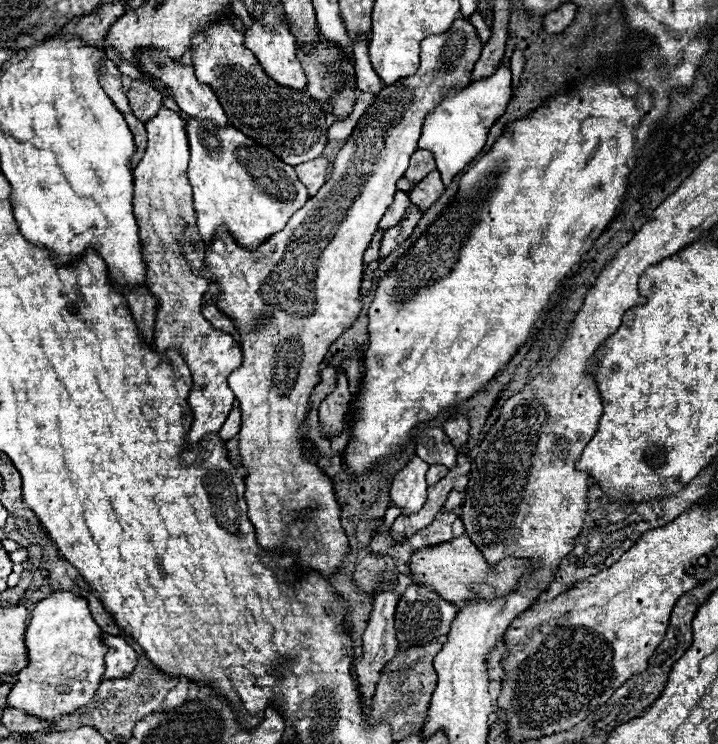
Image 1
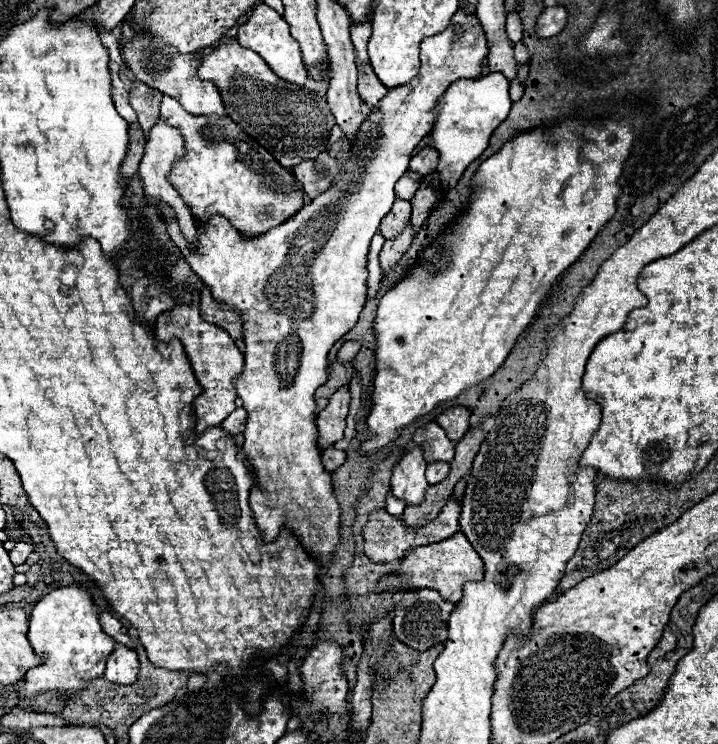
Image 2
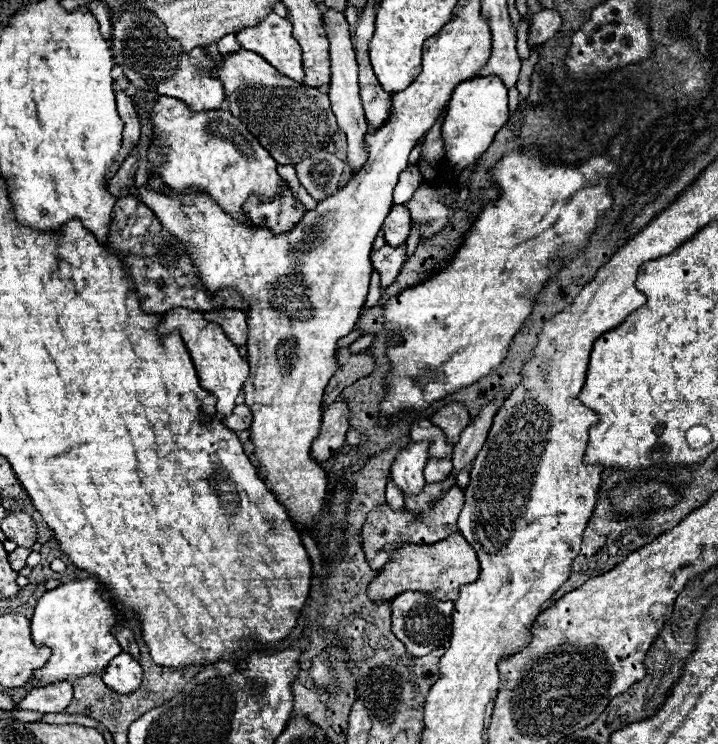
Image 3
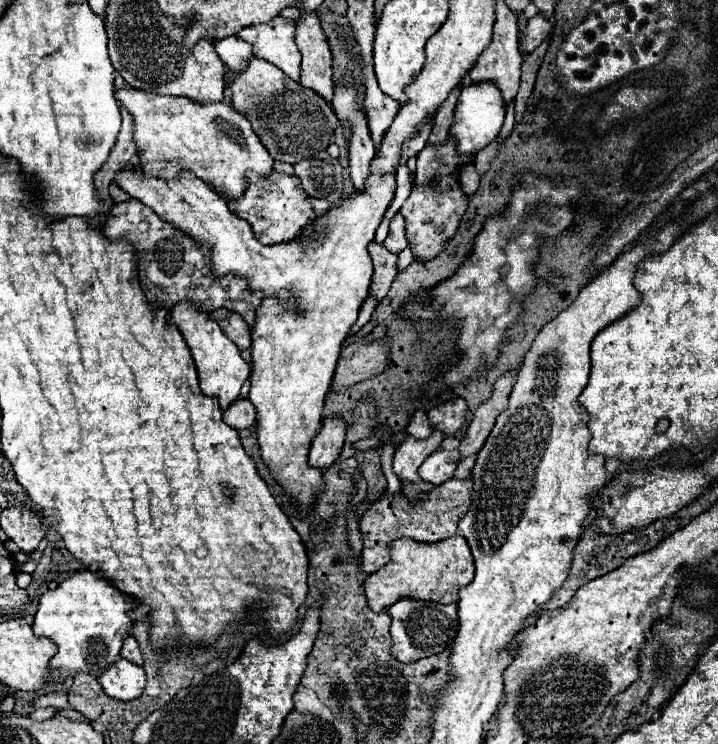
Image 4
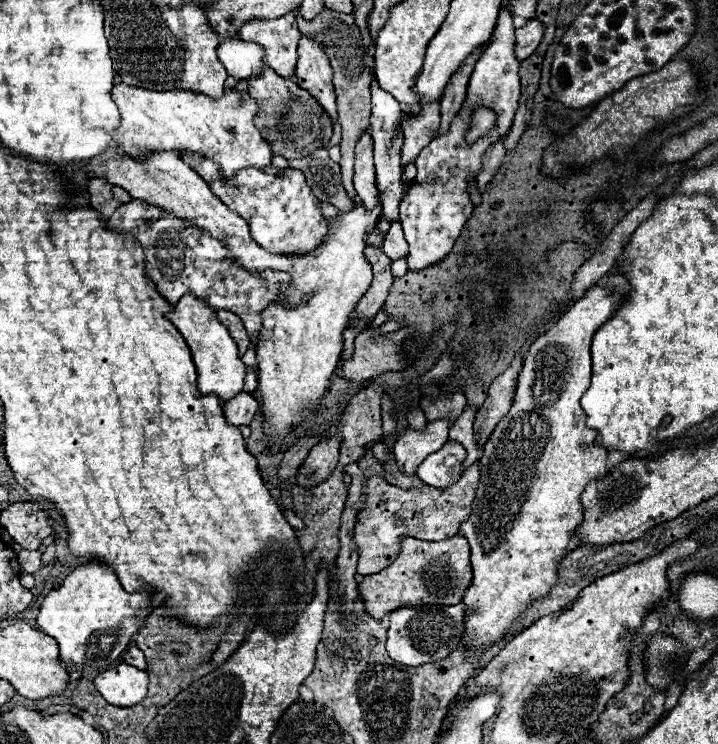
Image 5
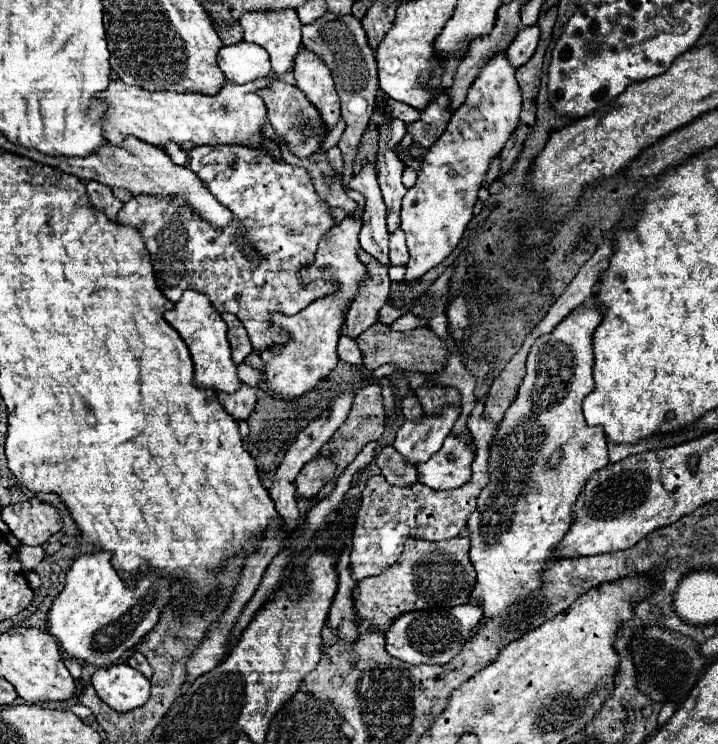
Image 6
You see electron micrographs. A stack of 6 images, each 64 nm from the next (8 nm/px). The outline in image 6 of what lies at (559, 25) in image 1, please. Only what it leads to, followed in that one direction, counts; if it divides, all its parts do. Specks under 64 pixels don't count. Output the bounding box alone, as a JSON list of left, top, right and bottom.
[508,24,540,68]

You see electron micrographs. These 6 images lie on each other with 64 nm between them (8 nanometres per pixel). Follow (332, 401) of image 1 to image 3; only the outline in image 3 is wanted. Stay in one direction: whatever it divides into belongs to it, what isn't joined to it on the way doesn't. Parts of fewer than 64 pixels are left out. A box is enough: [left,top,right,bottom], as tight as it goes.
[312,400,348,462]

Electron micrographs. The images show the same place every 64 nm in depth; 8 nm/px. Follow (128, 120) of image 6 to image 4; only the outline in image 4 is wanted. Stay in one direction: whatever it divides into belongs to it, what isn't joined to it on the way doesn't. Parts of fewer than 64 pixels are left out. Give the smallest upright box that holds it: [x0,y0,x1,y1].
[116,88,274,202]

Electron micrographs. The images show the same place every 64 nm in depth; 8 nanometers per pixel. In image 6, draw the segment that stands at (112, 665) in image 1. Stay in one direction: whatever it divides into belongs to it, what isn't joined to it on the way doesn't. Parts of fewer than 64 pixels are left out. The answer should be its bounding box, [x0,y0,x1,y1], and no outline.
[92,664,150,712]

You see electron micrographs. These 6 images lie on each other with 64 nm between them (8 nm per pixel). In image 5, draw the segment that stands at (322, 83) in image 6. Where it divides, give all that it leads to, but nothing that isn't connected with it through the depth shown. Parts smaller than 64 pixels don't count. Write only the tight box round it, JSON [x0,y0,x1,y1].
[296,34,338,120]

